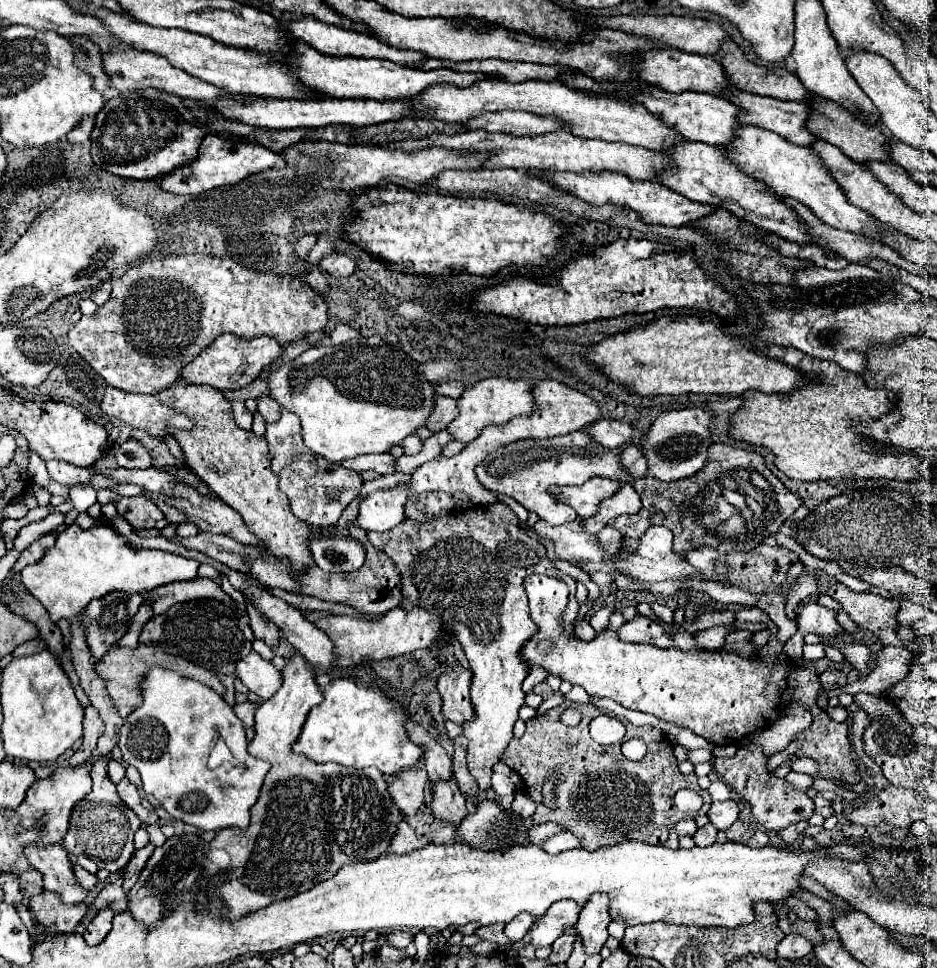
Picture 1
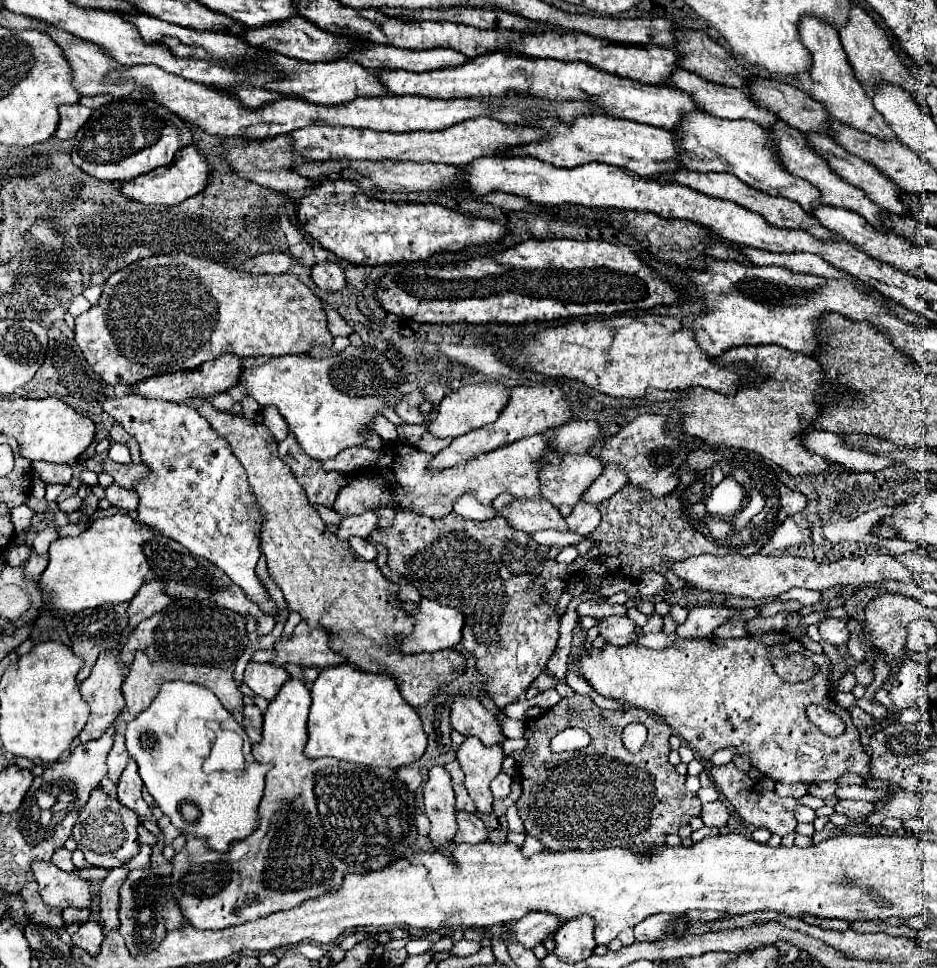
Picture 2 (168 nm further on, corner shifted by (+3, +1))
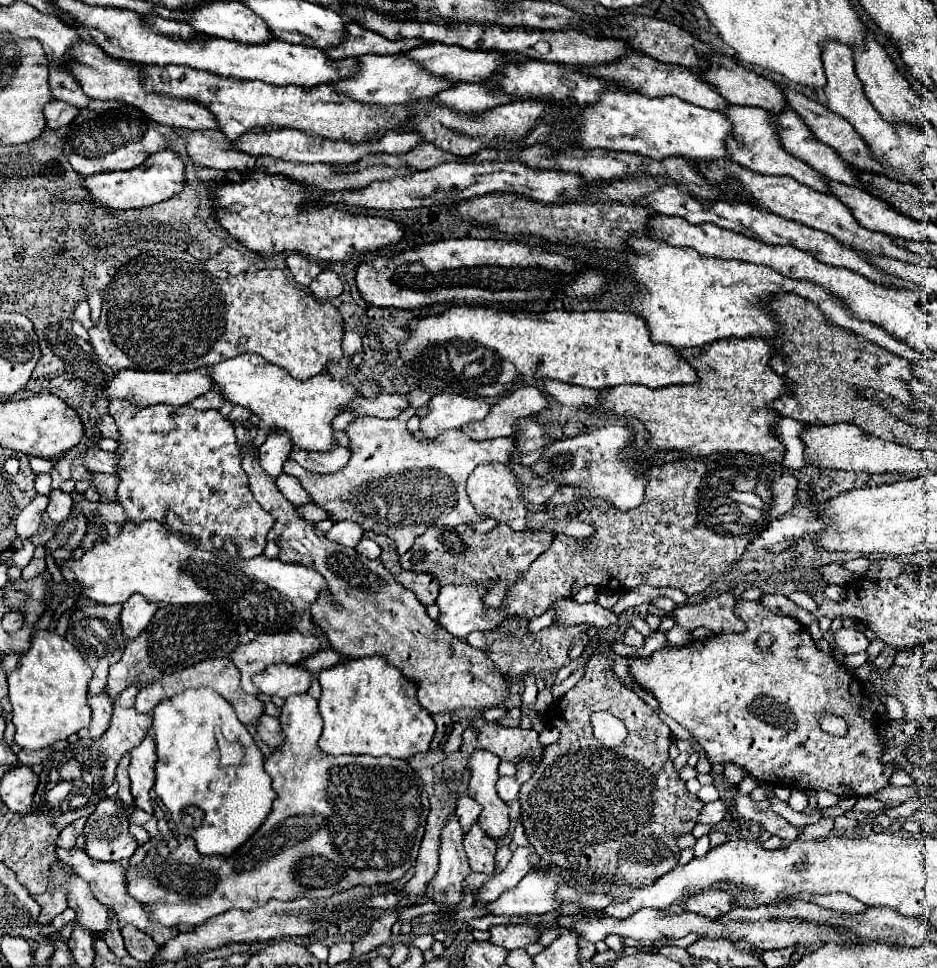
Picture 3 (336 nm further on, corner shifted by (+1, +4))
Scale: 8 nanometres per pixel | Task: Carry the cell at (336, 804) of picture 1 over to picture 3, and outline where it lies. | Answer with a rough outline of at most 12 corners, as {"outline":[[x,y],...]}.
{"outline":[[277,717],[277,799],[233,855],[127,871],[163,925],[401,879],[429,813],[407,761]]}

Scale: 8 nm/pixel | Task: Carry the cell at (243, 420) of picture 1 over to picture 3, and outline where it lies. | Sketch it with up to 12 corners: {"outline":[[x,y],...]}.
{"outline":[[213,389],[193,399],[195,409],[221,409],[225,397]]}

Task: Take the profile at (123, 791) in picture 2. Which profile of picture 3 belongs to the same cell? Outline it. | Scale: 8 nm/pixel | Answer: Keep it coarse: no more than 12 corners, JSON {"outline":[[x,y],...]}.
{"outline":[[149,735],[131,751],[131,795],[153,813],[155,747]]}

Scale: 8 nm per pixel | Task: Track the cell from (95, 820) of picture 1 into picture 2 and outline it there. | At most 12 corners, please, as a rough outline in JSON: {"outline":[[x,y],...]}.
{"outline":[[101,788],[73,838],[91,866],[113,870],[139,852],[139,818]]}

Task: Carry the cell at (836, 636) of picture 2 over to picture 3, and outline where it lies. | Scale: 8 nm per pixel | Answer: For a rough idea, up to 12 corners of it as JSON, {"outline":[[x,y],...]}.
{"outline":[[835,631],[837,647],[845,653],[863,653],[869,647],[861,631]]}

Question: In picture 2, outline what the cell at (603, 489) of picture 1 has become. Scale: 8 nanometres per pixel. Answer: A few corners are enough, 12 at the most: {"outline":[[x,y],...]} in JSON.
{"outline":[[547,454],[541,496],[575,506],[603,472],[591,454]]}

